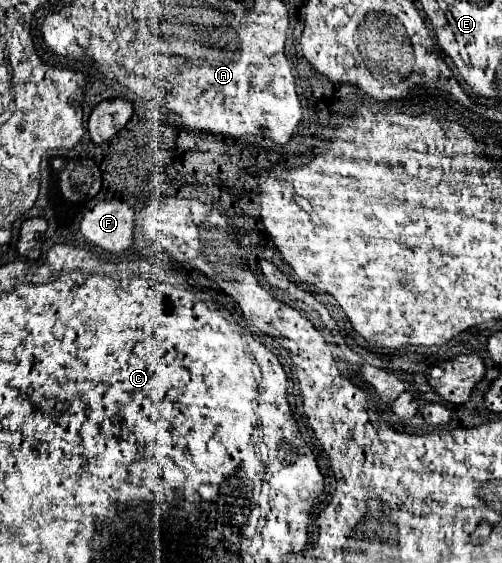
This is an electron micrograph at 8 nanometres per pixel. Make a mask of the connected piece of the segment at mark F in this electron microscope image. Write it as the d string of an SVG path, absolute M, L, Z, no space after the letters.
M96 202L82 218L84 238L108 252L122 252L132 244L134 210L124 202Z

